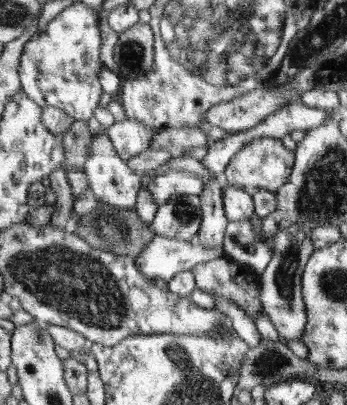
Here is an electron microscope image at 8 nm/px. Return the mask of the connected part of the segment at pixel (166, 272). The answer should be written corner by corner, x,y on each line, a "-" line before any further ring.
159,235
153,237
153,241
141,251
141,255
136,257
139,268
145,276
155,279
165,279
170,281
179,273
192,271
201,263
205,264
209,261
214,261
225,257
224,246
205,246
198,236
195,236
191,241
180,240
177,238
167,238

